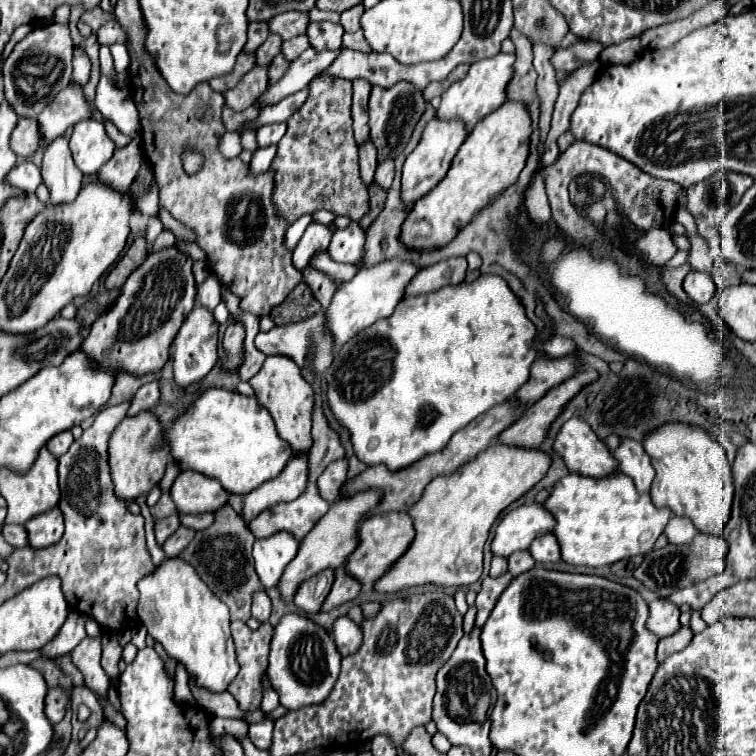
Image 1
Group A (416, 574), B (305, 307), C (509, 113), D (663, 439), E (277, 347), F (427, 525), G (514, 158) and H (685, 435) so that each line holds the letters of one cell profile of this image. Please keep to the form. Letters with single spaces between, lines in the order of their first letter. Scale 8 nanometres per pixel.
A F
B
C G
D H
E

